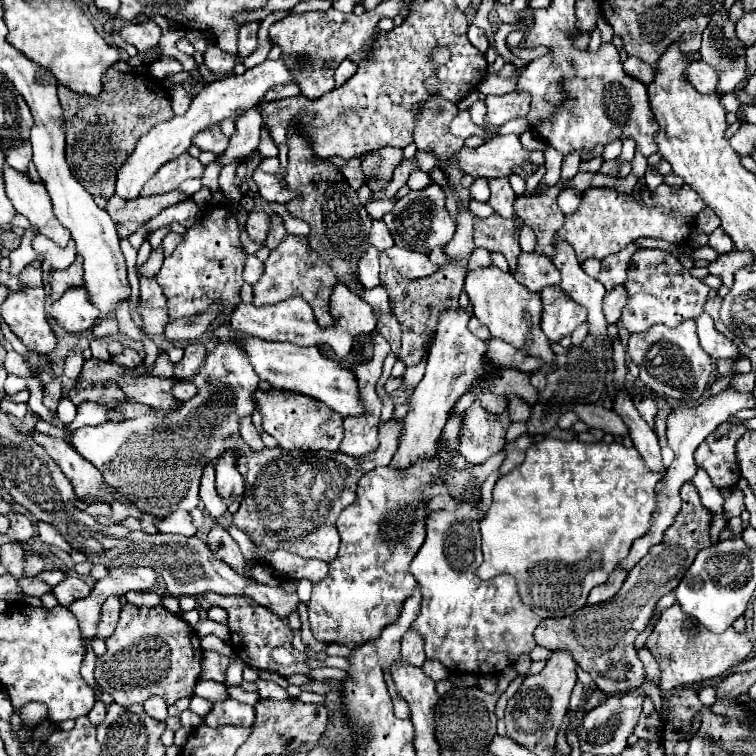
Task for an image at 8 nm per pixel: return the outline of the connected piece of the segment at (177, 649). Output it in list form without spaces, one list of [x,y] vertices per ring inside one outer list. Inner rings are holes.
[[[136,604],[122,606],[120,620],[112,638],[106,640],[106,654],[96,660],[96,682],[116,704],[142,704],[158,694],[166,704],[180,698],[192,698],[200,678],[202,648],[200,638],[190,624],[164,606],[146,608]]]

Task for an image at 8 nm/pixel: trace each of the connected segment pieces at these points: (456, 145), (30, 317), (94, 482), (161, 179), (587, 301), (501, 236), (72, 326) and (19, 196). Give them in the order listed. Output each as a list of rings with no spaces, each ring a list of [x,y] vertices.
[[[432,96],[432,100],[422,106],[420,122],[414,128],[414,144],[418,150],[432,152],[442,162],[452,160],[464,144],[464,140],[454,138],[448,132],[448,126],[456,114],[456,104],[444,100],[442,96]]]
[[[36,260],[34,264],[28,264],[22,270],[22,282],[26,284],[26,290],[8,294],[8,298],[2,304],[2,318],[6,320],[10,330],[24,342],[24,346],[28,350],[38,352],[38,354],[48,354],[56,348],[58,338],[56,338],[56,334],[48,322],[48,316],[46,316],[46,294],[42,288],[42,268],[40,266],[42,266],[42,262]]]
[[[30,430],[28,436],[32,440],[36,440],[36,444],[40,444],[56,460],[56,464],[62,468],[66,478],[72,482],[78,498],[84,498],[86,494],[94,494],[94,496],[98,496],[100,502],[110,504],[114,500],[116,490],[102,488],[102,484],[104,484],[102,474],[94,468],[94,464],[88,464],[88,460],[80,458],[78,452],[68,442],[64,442],[62,438],[54,438],[54,436],[36,432],[36,430]]]
[[[182,154],[176,160],[164,164],[148,184],[144,184],[140,196],[154,196],[164,194],[170,190],[176,190],[180,182],[188,178],[200,178],[204,172],[204,166],[198,162],[198,158],[192,158],[190,154]]]
[[[560,240],[554,242],[552,264],[562,274],[562,280],[560,280],[562,292],[568,298],[572,298],[576,304],[580,304],[588,310],[588,318],[586,318],[586,322],[590,326],[588,332],[594,334],[596,338],[604,338],[604,332],[608,328],[608,322],[604,320],[604,312],[602,312],[602,300],[606,294],[604,286],[582,270],[572,248]]]
[[[492,214],[490,218],[476,222],[476,248],[502,252],[510,264],[516,268],[516,260],[520,256],[518,232],[522,230],[522,220],[518,216],[500,218],[500,214]]]
[[[80,286],[68,288],[68,292],[50,306],[50,318],[58,320],[60,326],[70,332],[86,332],[96,324],[100,312],[88,300],[88,290]]]
[[[4,164],[4,184],[6,194],[12,200],[16,212],[26,216],[30,224],[38,228],[40,234],[54,240],[60,248],[66,248],[70,232],[54,216],[52,202],[44,184],[30,182],[26,174],[10,168],[8,164]]]

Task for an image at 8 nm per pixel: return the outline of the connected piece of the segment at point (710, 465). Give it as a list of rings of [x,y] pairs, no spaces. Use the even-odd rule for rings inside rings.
[[[724,422],[716,428],[716,432],[712,432],[712,436],[704,440],[704,444],[698,446],[694,454],[696,464],[708,472],[708,476],[716,486],[730,488],[738,484],[740,470],[736,462],[736,442],[746,432],[748,428],[742,422],[738,424]]]

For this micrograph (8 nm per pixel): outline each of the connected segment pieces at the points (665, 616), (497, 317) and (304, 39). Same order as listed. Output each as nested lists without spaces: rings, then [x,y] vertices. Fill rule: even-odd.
[[[678,604],[670,606],[660,614],[658,624],[654,626],[652,634],[646,640],[648,650],[656,658],[662,670],[660,678],[660,690],[668,692],[684,684],[704,682],[712,680],[716,676],[726,674],[736,664],[744,662],[754,652],[754,642],[748,638],[746,632],[736,632],[734,628],[728,628],[724,634],[712,634],[708,628],[704,628],[696,618],[684,614]]]
[[[488,266],[488,268],[478,268],[468,272],[466,276],[466,284],[464,284],[466,294],[470,296],[470,304],[474,308],[474,316],[488,326],[488,330],[492,332],[494,338],[500,338],[504,342],[514,344],[516,348],[520,348],[526,340],[532,340],[532,346],[528,348],[530,356],[540,356],[546,364],[552,366],[554,354],[550,350],[550,342],[544,336],[544,332],[540,330],[540,312],[542,312],[542,302],[540,302],[540,294],[538,292],[528,292],[528,288],[524,288],[522,284],[518,284],[514,280],[514,276],[510,272],[502,272],[496,266]],[[524,310],[528,310],[532,314],[532,326],[526,326],[524,320]]]
[[[380,6],[372,12],[364,12],[360,16],[354,14],[342,14],[340,10],[328,10],[328,12],[290,12],[282,20],[274,22],[270,26],[270,42],[280,46],[284,54],[306,54],[308,60],[300,64],[300,68],[294,70],[294,78],[298,88],[308,98],[318,98],[334,88],[334,78],[328,76],[328,72],[322,72],[324,66],[330,66],[332,62],[340,62],[340,58],[348,58],[362,48],[370,46],[374,40],[374,34],[378,34],[378,22],[384,18],[384,12],[380,12]]]

